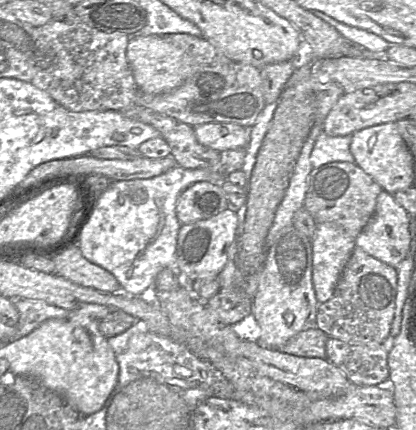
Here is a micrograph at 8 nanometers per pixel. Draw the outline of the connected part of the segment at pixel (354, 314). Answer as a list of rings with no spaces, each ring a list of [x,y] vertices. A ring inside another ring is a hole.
[[[355,247],[333,296],[319,304],[315,324],[328,337],[350,344],[386,344],[394,315],[397,289],[396,269]]]

